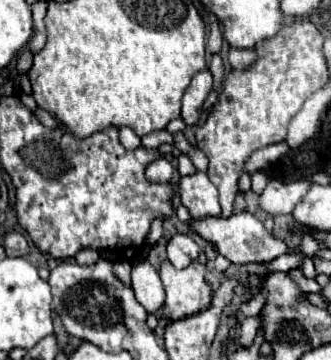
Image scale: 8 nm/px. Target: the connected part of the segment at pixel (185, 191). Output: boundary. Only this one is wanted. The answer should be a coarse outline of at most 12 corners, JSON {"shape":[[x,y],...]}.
{"shape":[[203,171],[179,179],[195,219],[221,215],[217,187]]}

